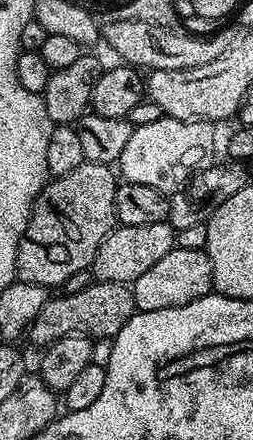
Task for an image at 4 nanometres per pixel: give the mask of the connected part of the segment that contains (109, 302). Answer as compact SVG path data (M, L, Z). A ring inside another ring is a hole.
M93 281L90 286L83 288L83 292L62 293L61 298L50 297L49 303L35 316L29 325L27 338L30 338L38 348L44 348L69 334L82 334L85 338L114 339L117 333L131 320L137 310L133 299L133 291L124 282L98 282Z

